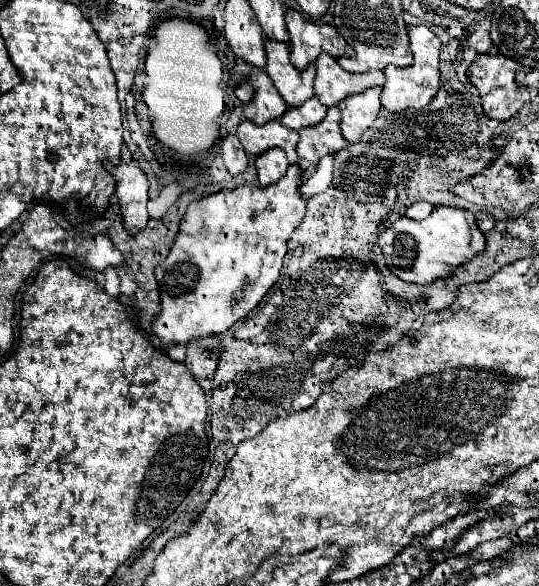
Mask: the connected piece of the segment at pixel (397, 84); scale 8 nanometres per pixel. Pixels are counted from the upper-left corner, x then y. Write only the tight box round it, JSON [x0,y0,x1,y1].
[382,25,440,113]

